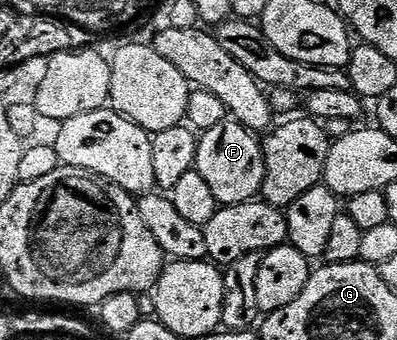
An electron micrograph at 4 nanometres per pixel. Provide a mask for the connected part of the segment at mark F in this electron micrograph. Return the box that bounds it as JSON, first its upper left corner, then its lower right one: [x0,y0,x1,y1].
[195,120,265,206]

